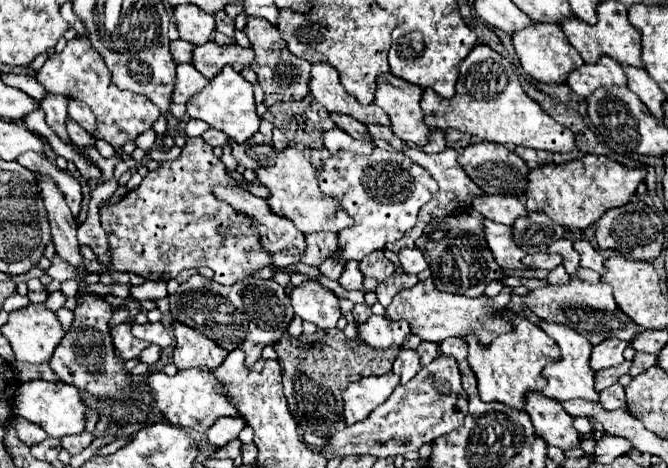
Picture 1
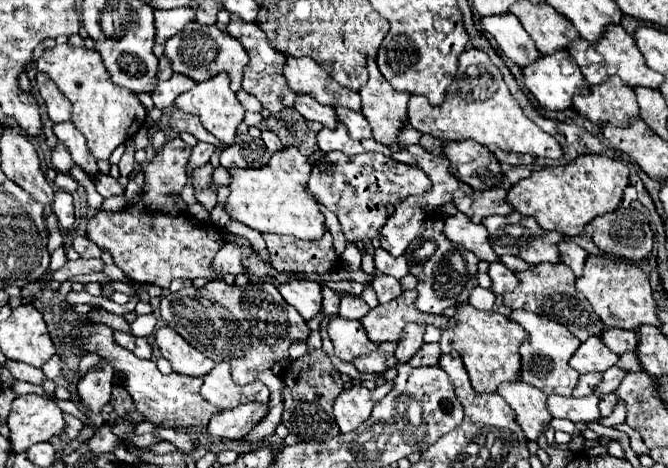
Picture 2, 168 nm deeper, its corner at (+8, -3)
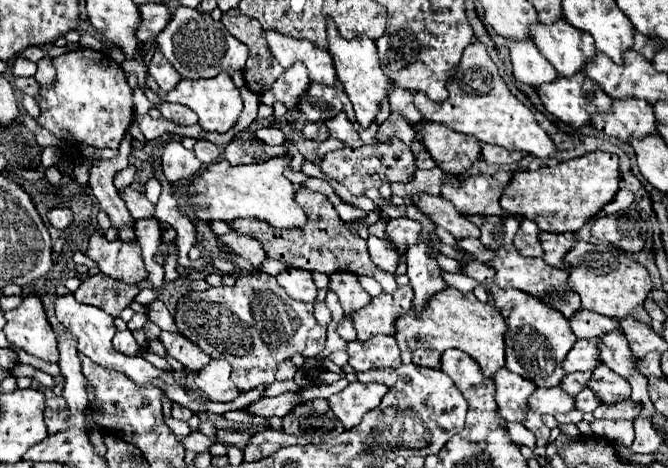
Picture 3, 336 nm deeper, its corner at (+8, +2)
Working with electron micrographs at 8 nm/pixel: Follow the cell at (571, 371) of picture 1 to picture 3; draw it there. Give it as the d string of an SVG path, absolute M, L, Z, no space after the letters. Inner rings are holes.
M490 286L488 292L492 294L496 308L500 310L500 314L504 316L504 320L508 324L508 330L506 330L506 368L514 374L520 374L522 378L532 380L540 388L560 386L560 382L564 378L562 360L566 358L566 354L572 350L572 346L576 342L576 336L570 328L570 322L566 318L562 318L562 314L558 314L558 310L550 310L550 306L546 306L544 302L538 302L538 300L534 300L534 296L524 294L520 290L498 290L498 286Z

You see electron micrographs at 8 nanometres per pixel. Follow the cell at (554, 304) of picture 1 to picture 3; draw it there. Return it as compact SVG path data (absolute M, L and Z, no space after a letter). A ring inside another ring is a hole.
M514 244L502 246L502 250L496 250L496 254L498 254L498 258L494 262L488 262L488 264L496 270L494 282L498 288L516 288L516 290L522 290L526 294L532 294L540 302L558 310L564 318L572 318L582 308L580 296L574 290L570 290L566 284L566 278L568 278L566 270L552 268L542 258L524 258L518 254Z

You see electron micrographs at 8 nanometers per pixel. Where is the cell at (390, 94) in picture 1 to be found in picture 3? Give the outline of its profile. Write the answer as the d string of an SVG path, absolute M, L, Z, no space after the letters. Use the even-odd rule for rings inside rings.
M332 20L328 22L328 44L330 44L332 58L334 58L338 80L340 80L342 88L346 90L346 94L348 94L352 106L354 106L356 122L362 128L370 128L372 122L376 120L378 112L380 112L380 102L386 100L390 90L392 90L392 82L386 78L386 74L382 72L382 68L378 64L376 44L374 44L374 40L370 40L366 36L360 36L360 38L354 38L354 40L344 40L338 34Z

